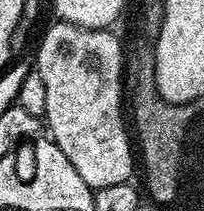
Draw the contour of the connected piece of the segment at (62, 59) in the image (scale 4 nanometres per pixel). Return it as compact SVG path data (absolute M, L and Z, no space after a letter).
M53 21L37 47L37 63L35 61L35 69L39 77L43 77L43 85L47 85L44 126L53 143L63 149L67 161L75 165L75 173L79 173L86 185L94 189L127 183L134 178L135 151L129 148L131 135L125 132L125 119L121 116L121 74L125 71L125 55L113 33L109 29L96 31L73 23Z

